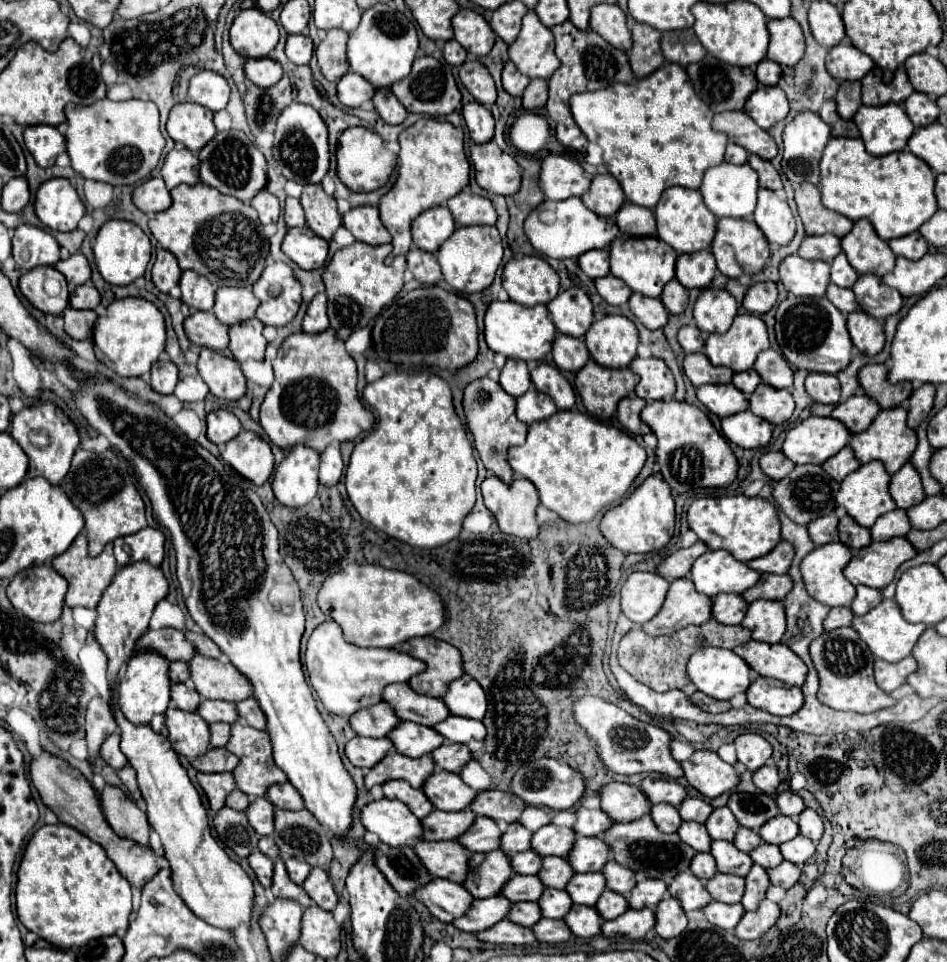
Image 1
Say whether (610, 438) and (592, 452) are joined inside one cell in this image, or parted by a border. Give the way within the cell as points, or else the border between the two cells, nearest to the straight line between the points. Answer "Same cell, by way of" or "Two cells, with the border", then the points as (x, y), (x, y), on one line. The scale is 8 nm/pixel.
Same cell, by way of (614, 448)

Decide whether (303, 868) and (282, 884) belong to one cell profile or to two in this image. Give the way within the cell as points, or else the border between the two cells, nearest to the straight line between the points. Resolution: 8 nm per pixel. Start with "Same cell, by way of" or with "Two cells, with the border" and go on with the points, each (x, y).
Two cells, with the border (284, 859), (284, 863), (288, 875), (290, 876), (290, 879), (292, 879), (294, 883), (297, 883), (298, 885), (302, 886)

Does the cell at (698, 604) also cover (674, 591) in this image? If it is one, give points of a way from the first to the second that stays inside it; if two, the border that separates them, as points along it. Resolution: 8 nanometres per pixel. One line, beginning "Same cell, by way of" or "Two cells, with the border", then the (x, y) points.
Same cell, by way of (686, 601)

